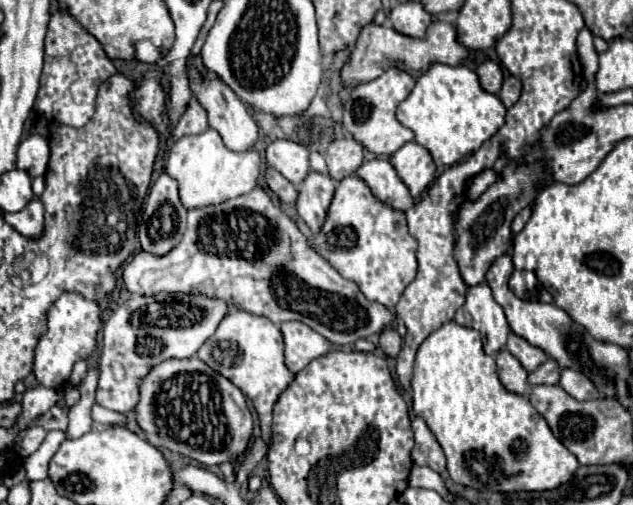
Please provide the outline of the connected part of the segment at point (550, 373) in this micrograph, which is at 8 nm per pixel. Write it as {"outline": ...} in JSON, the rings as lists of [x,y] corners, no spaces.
{"outline":[[[549,358],[537,370],[529,372],[529,378],[527,380],[533,386],[537,386],[537,384],[557,384],[559,382],[559,374],[561,374],[559,364],[553,358]]]}

